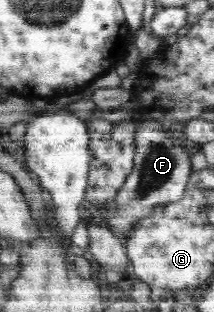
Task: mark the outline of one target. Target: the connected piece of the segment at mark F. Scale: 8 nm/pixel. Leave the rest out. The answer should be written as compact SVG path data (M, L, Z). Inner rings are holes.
M146 121L138 127L139 135L135 138L134 165L132 173L125 177L124 185L115 193L112 200L108 200L103 208L83 201L88 207L88 221L100 225L107 225L113 232L123 239L128 237L136 223L152 213L158 205L175 202L185 194L187 181L193 171L191 156L183 151L181 145L167 137L157 122Z

